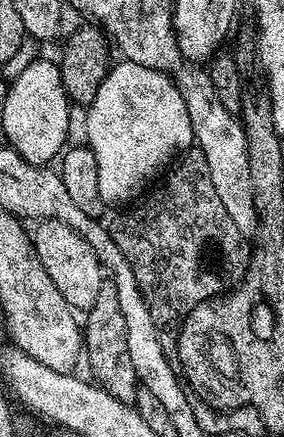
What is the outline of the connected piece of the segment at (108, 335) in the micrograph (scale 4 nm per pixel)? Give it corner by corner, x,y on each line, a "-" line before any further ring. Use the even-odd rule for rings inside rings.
104,279
98,286
98,299
94,306
86,310
88,321
83,321
83,347
86,349
86,364
92,367
95,383
99,384
114,398
125,402
136,399
138,381
134,362
130,362
130,350
126,342
126,318
122,318
122,302
118,298
118,290
111,279

